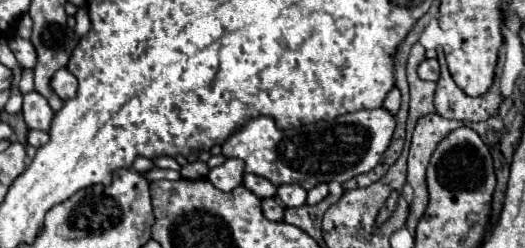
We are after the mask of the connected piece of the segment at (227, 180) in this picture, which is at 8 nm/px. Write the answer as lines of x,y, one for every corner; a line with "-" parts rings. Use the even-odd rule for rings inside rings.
225,159
223,165
213,167
207,175
207,179
221,191
233,191
241,185
243,177
243,161
237,159

